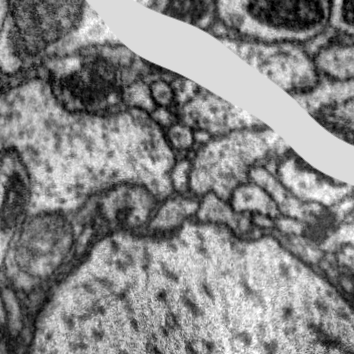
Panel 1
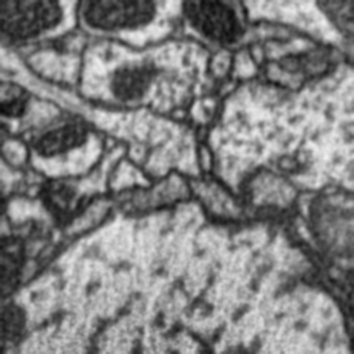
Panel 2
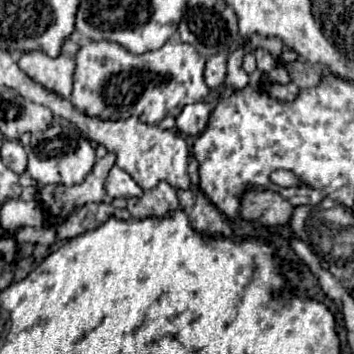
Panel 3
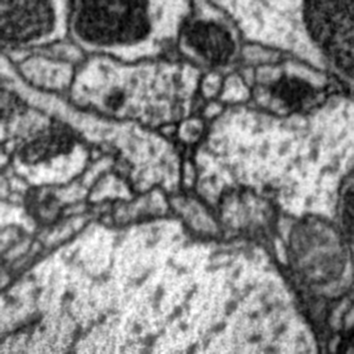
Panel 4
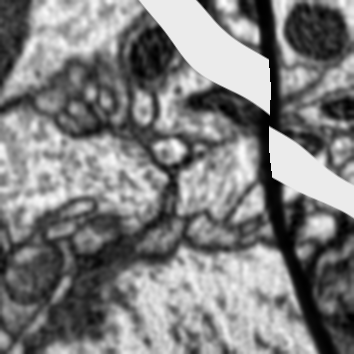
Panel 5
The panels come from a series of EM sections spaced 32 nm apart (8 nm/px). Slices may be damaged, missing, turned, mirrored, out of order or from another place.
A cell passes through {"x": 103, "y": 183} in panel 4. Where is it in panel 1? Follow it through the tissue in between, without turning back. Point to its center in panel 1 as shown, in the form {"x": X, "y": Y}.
{"x": 249, "y": 197}

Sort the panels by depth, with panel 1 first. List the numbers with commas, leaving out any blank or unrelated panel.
1, 4, 2, 3, 5

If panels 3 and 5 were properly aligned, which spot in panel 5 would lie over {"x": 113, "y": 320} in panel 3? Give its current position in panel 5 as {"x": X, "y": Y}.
{"x": 245, "y": 338}

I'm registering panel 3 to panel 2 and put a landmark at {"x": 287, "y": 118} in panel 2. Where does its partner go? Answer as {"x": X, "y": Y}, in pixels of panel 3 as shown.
{"x": 284, "y": 131}

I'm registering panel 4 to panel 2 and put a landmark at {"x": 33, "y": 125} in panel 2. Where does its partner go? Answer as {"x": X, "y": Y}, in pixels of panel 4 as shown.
{"x": 19, "y": 133}

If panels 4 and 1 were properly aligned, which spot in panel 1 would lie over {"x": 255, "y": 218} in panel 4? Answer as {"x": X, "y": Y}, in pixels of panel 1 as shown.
{"x": 111, "y": 216}

